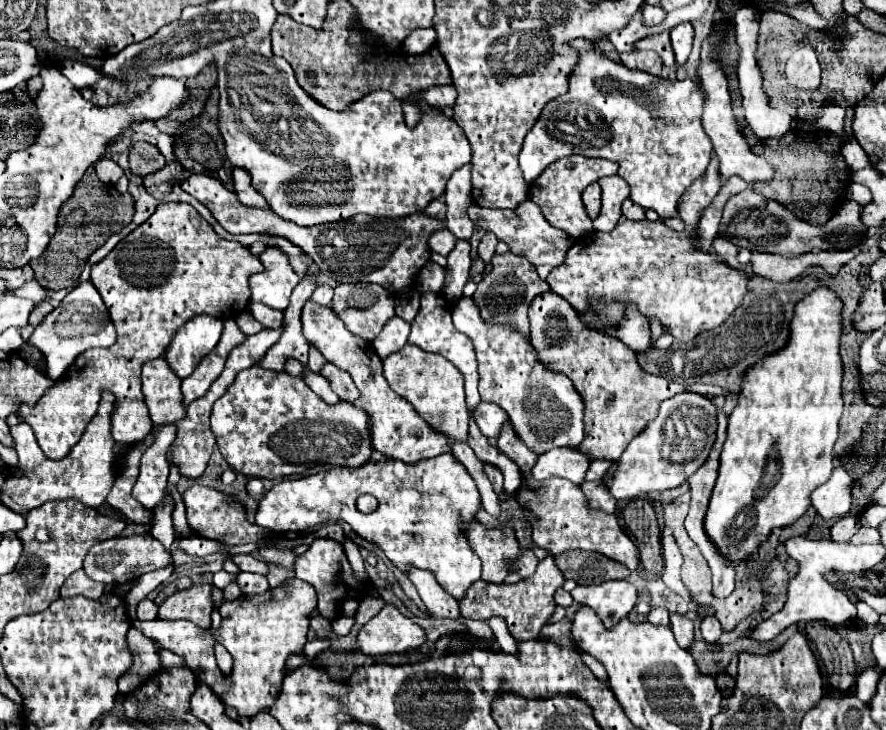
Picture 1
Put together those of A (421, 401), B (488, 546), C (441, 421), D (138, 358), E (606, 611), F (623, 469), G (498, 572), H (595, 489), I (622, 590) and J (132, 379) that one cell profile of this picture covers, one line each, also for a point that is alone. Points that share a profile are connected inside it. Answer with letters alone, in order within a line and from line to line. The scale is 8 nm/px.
A C
B G
D J
E I
F
H

